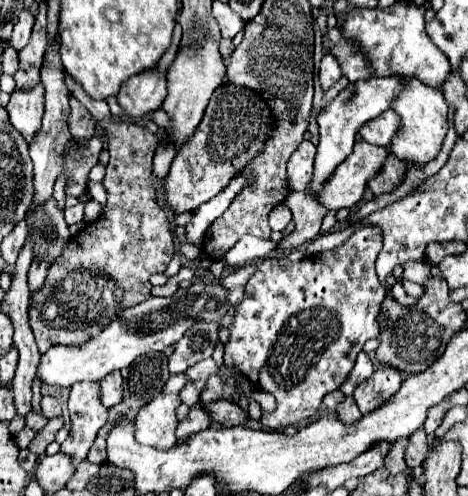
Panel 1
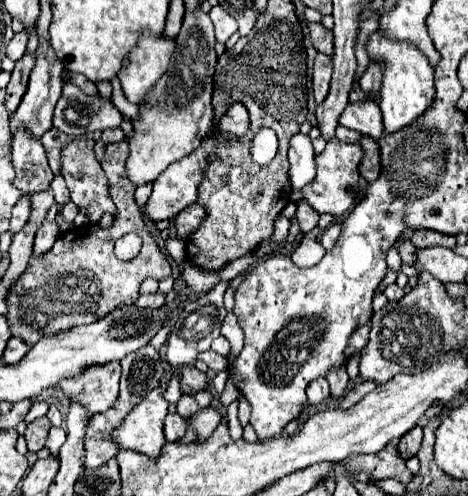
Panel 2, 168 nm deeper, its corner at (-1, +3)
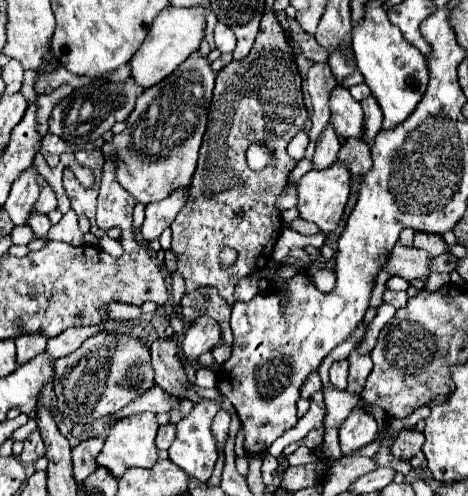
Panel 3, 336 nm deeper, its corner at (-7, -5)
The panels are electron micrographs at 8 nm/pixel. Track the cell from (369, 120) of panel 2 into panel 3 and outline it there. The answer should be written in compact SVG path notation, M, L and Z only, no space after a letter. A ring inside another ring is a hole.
M335 86L329 96L331 124L341 138L359 138L363 134L361 104L349 94L347 88Z

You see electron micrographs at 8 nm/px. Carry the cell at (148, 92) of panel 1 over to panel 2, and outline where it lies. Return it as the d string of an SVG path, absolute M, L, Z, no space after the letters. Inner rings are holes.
M149 32L141 36L139 46L129 54L117 76L129 102L143 102L143 98L153 90L157 80L167 72L171 54L173 40L167 40L165 36L155 38Z

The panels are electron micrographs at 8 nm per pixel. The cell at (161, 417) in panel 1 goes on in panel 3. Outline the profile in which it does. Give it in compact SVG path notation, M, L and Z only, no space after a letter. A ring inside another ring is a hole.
M143 412L139 416L129 416L129 418L121 418L117 420L109 434L105 436L105 444L99 452L99 456L95 458L97 460L97 466L101 468L107 468L111 472L111 476L119 478L123 476L123 472L131 466L137 466L137 468L153 468L153 464L157 462L157 448L155 448L155 436L157 436L157 420L155 420L155 414L151 412Z

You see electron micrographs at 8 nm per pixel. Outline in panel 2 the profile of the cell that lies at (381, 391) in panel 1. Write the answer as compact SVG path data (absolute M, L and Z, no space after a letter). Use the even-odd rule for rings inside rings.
M365 380L365 382L361 382L361 384L355 384L345 396L343 396L343 400L341 400L341 408L351 408L353 404L357 404L359 400L363 400L373 388L377 386L377 382L371 382L371 380Z

